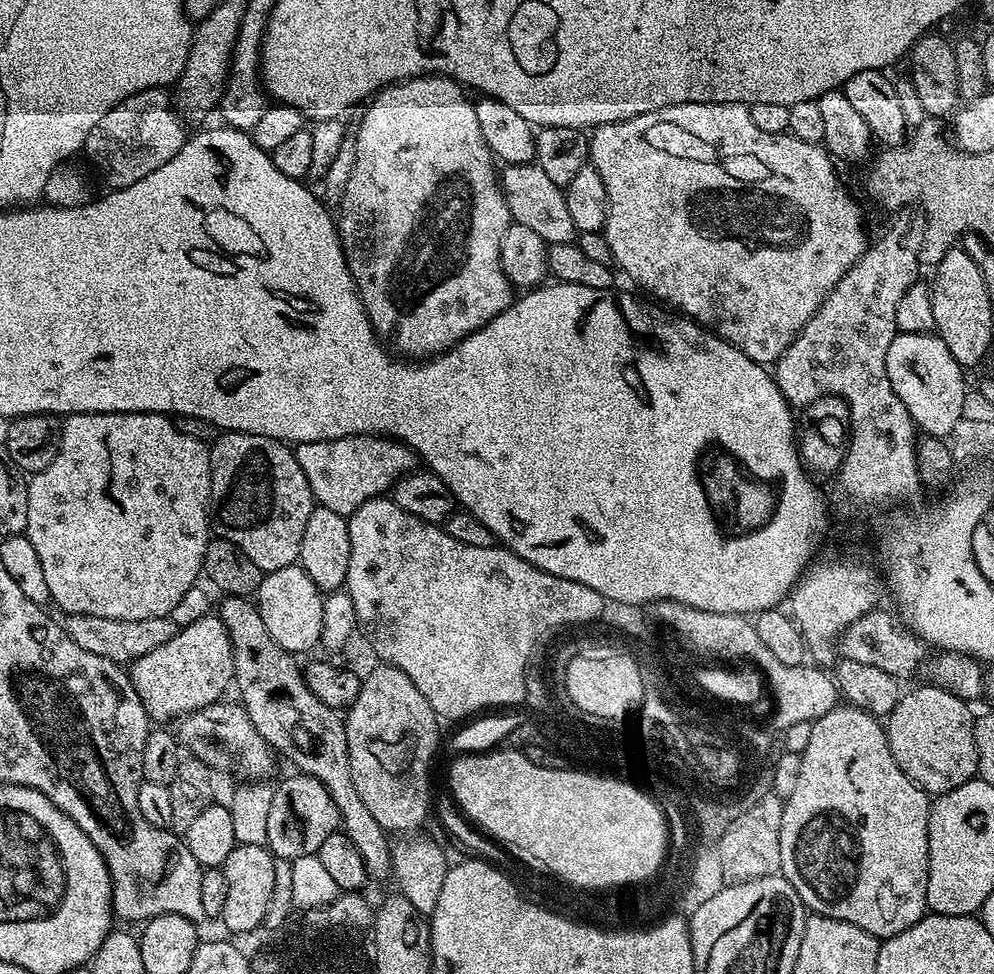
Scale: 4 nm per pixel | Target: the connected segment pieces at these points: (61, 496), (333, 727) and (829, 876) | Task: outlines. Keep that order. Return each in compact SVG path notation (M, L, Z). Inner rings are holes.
M74 412L61 423L60 449L54 458L54 462L50 462L50 466L46 466L46 470L35 473L28 480L28 509L26 510L28 527L26 535L30 546L34 546L34 551L38 554L38 562L42 562L42 574L46 574L46 586L50 589L50 594L52 595L51 603L53 605L57 604L58 607L62 608L63 613L94 614L98 618L118 618L119 620L141 620L142 618L167 616L174 610L174 606L178 606L178 602L182 602L182 594L186 594L186 590L194 587L197 581L199 581L196 579L201 579L206 546L210 539L210 501L208 499L208 491L212 481L212 475L210 474L210 448L207 443L203 444L198 437L191 436L190 433L183 432L180 428L175 428L168 420L171 419L159 412L99 412L98 414Z
M224 596L221 599L220 609L218 609L218 615L220 621L224 623L228 628L228 636L232 640L232 653L234 654L234 670L236 671L234 677L234 688L240 691L238 696L239 703L243 704L250 714L250 720L254 722L258 734L262 734L262 738L265 742L271 745L273 751L280 755L285 756L290 763L293 764L297 773L313 776L318 778L318 782L322 782L322 786L326 786L326 790L330 794L330 798L334 798L334 806L338 806L340 811L340 828L350 838L350 842L354 842L354 846L358 846L358 854L362 854L362 862L366 862L366 870L369 877L373 881L389 879L392 876L392 850L390 847L390 836L382 826L378 824L377 819L370 814L370 811L366 810L366 805L362 802L361 795L358 794L357 788L354 786L354 778L350 778L350 758L348 757L348 747L346 746L346 726L344 725L344 716L341 715L337 709L326 706L326 702L322 702L313 692L308 689L308 683L304 681L304 673L301 665L296 665L297 657L293 653L282 650L282 646L278 646L278 642L274 642L274 638L270 638L270 630L266 630L266 622L262 622L262 614L256 609L255 603L247 596Z
M837 706L831 708L826 714L822 714L817 720L812 721L812 729L810 730L810 743L806 745L806 750L800 756L800 769L798 770L798 783L794 785L794 794L790 794L788 800L783 801L784 813L782 814L781 826L781 866L780 872L790 882L790 886L794 886L794 890L798 890L798 898L802 898L805 909L809 913L817 916L825 916L826 918L838 918L842 922L850 922L854 926L858 926L862 930L866 930L870 935L877 938L887 938L889 936L897 936L902 934L902 930L906 930L910 926L914 926L928 912L928 903L926 902L926 882L928 881L928 809L930 807L930 797L927 792L923 792L921 788L912 781L898 766L898 762L894 762L894 754L890 754L890 746L888 745L888 734L885 725L881 723L877 717L871 716L869 712L864 712L860 708L851 706Z

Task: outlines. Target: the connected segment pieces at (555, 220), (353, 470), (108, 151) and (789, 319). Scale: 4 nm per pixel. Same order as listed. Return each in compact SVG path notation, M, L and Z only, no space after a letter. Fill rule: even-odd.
M536 163L505 165L500 172L499 182L509 217L522 226L529 227L546 244L569 244L575 241L577 230L567 209L561 185L551 181Z
M347 436L337 440L319 440L297 444L294 448L298 466L310 482L313 501L334 514L351 516L362 502L384 496L392 485L417 467L418 457L406 444L383 436Z
M147 88L143 98L139 93L126 97L105 117L110 125L84 143L83 155L88 155L89 162L104 175L109 189L134 186L134 182L146 178L146 174L158 170L158 166L170 162L170 158L182 150L186 139L185 121L176 111L173 97L166 93L164 88ZM116 122L124 122L124 130L114 125Z
M671 104L629 120L603 124L591 133L588 154L590 163L598 170L598 174L602 174L602 182L606 182L608 217L602 231L606 242L610 242L612 258L618 268L620 264L621 270L634 283L641 284L649 292L649 297L657 296L652 298L665 300L660 302L742 350L742 354L746 354L746 358L755 364L775 365L777 358L787 350L790 342L794 342L809 318L820 309L830 290L834 290L846 270L858 262L870 243L870 236L864 233L864 216L855 198L840 185L833 157L819 144L798 142L798 138L791 134L779 136L758 130L750 118L750 107L746 104Z

